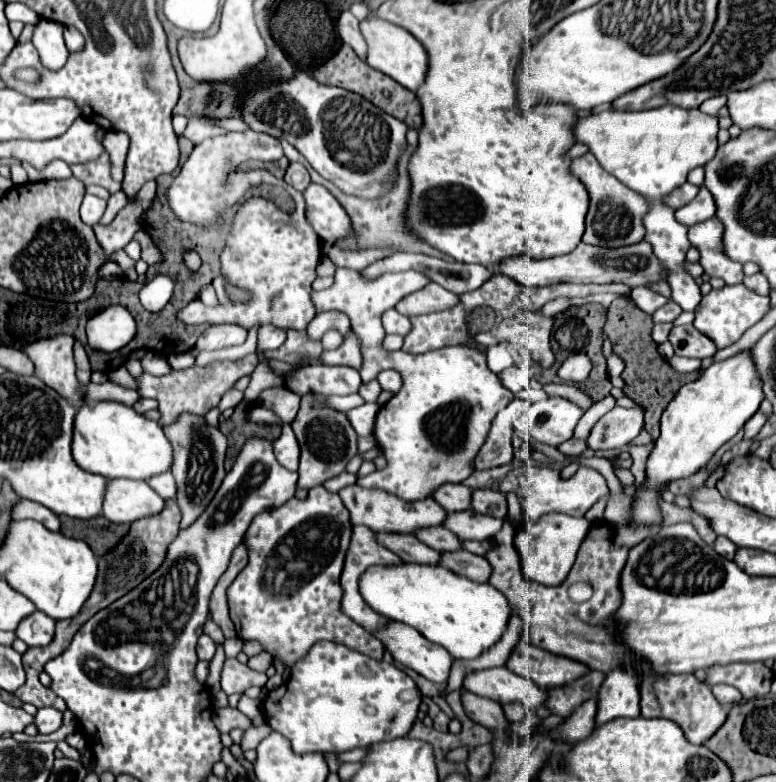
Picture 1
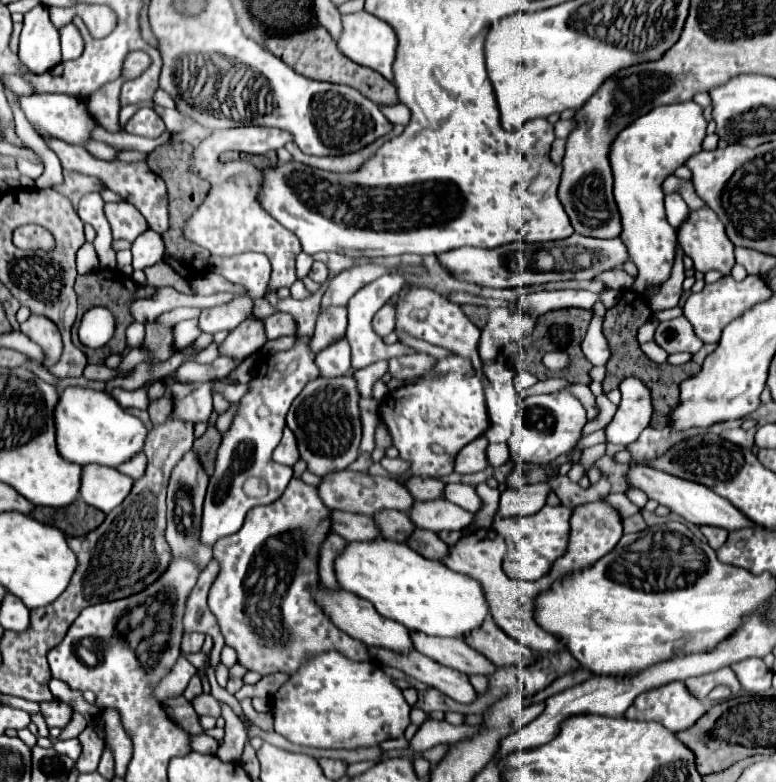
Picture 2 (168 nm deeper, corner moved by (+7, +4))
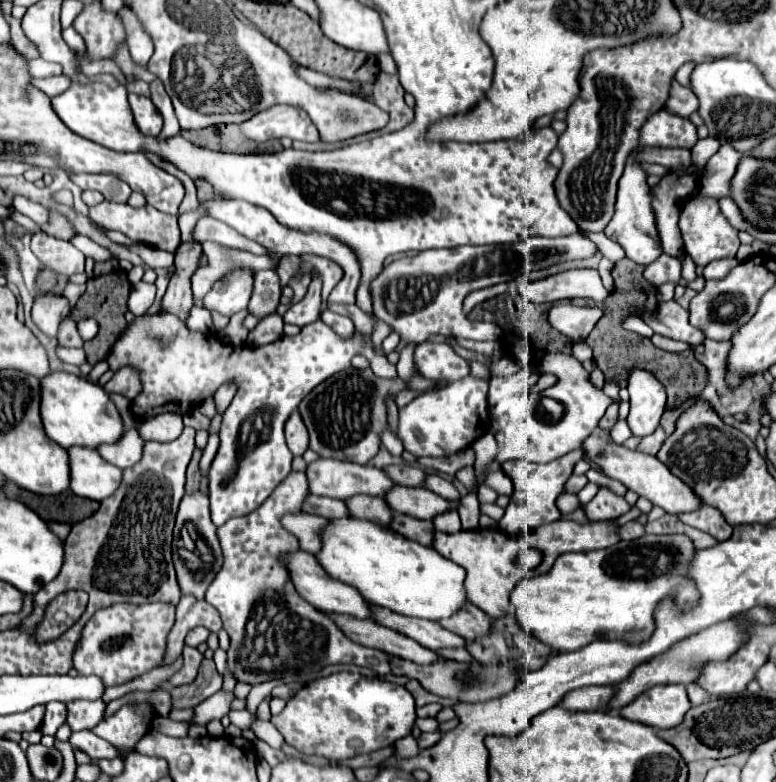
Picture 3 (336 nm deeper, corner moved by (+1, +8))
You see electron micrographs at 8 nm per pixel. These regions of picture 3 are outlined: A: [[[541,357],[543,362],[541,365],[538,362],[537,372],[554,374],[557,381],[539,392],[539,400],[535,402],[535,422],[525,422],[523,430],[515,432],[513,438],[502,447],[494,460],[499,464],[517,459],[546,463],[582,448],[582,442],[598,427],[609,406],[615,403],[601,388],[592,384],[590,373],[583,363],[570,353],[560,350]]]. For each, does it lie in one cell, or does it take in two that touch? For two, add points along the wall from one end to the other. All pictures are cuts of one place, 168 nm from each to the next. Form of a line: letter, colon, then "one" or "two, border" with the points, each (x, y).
A: one

